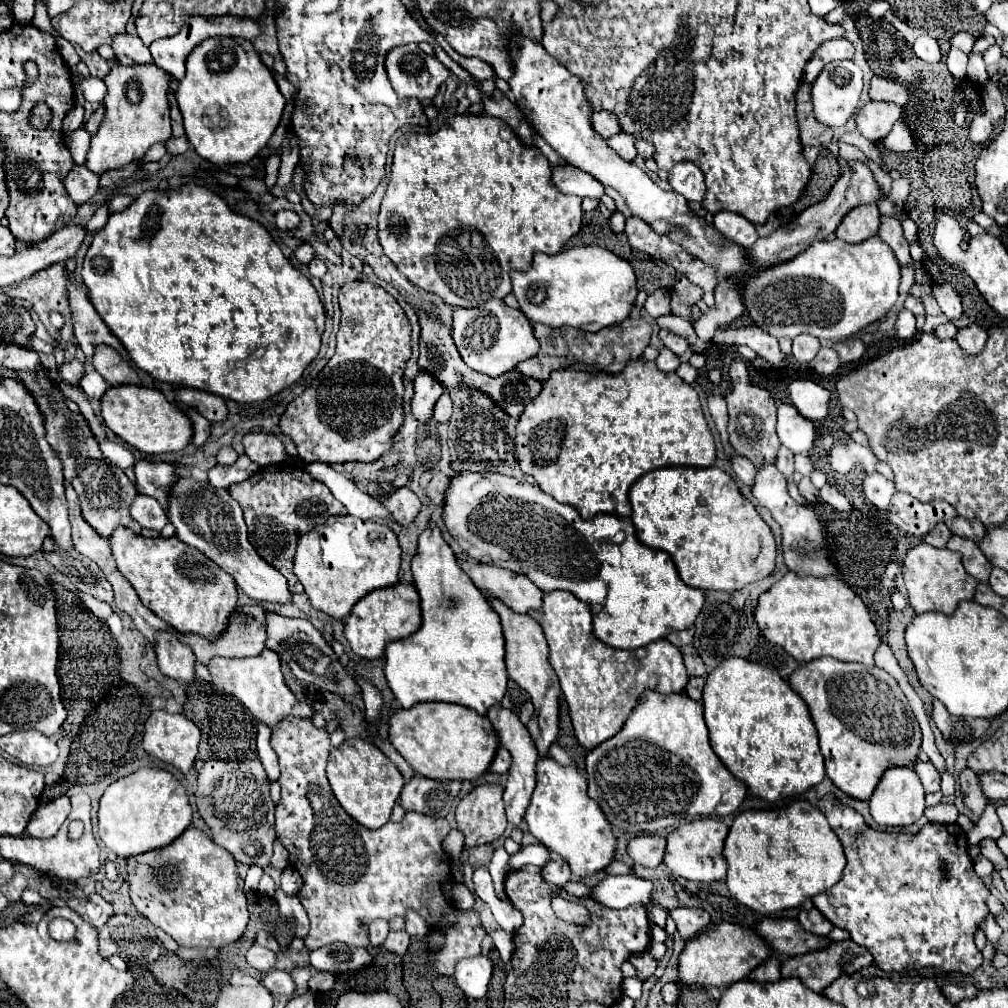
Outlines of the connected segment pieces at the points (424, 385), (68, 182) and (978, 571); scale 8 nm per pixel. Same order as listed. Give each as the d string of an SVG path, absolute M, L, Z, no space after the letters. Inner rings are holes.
M419 371L415 377L415 395L411 401L413 415L423 423L429 421L433 415L433 405L443 395L443 391L443 385L435 377L431 377L431 373Z
M73 165L71 171L67 173L67 177L63 179L63 185L65 185L69 197L77 205L81 205L95 195L95 191L99 187L99 177L95 177L95 173L91 173L85 165Z
M951 537L947 543L947 549L959 549L959 553L963 555L963 565L967 569L969 575L973 575L979 583L987 583L989 581L989 573L991 573L991 565L987 561L987 557L983 555L983 551L979 549L977 543L967 541L963 537Z

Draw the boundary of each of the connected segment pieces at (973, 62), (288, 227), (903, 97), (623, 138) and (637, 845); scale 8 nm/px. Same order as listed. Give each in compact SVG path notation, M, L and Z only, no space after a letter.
M971 53L969 55L969 65L967 65L967 77L977 83L977 85L983 85L987 81L987 69L985 69L985 63L981 59L981 53Z
M279 211L275 215L275 221L277 221L277 227L283 231L295 231L301 223L301 219L295 211Z
M877 75L871 79L869 95L875 101L895 101L899 105L907 105L907 101L909 101L909 89L907 87L903 87L901 83L893 81L893 79L877 77Z
M621 131L621 133L617 133L615 137L611 137L607 143L611 143L611 147L613 147L619 155L623 155L623 157L625 157L625 159L629 159L629 161L633 161L633 159L637 157L635 141L637 141L637 137L635 137L635 135Z
M657 835L635 837L627 845L629 857L643 867L657 867L663 861L663 851L665 851L665 839Z

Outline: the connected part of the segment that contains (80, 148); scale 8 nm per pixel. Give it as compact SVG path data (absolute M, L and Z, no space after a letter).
M79 127L67 137L67 149L71 151L71 157L75 163L83 163L87 157L87 145L89 145L89 131L85 127Z

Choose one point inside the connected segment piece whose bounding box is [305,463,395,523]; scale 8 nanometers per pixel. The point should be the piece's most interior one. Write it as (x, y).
(358, 503)

